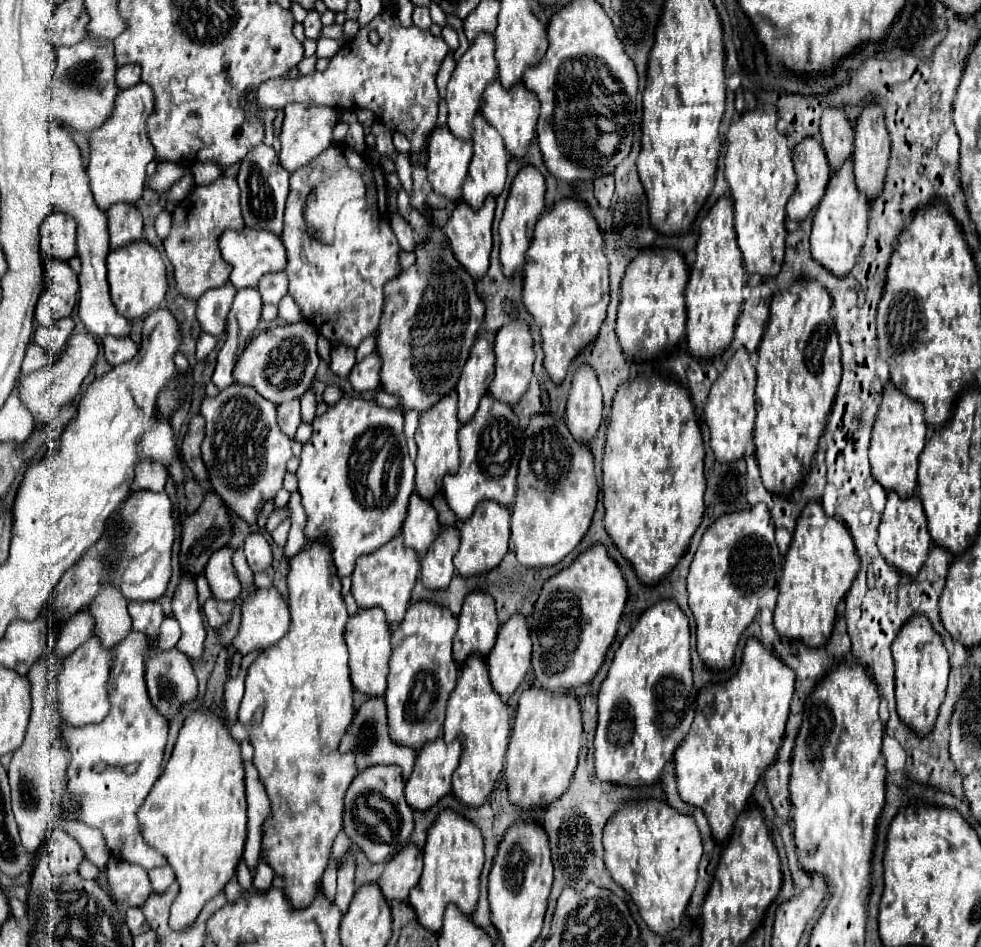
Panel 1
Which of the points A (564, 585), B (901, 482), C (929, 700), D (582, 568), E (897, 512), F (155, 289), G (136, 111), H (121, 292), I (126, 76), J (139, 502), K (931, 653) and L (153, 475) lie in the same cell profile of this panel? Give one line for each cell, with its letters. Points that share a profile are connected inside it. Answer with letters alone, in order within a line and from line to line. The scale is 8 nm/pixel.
A D
B
C K
E
F H
G
I
J
L

